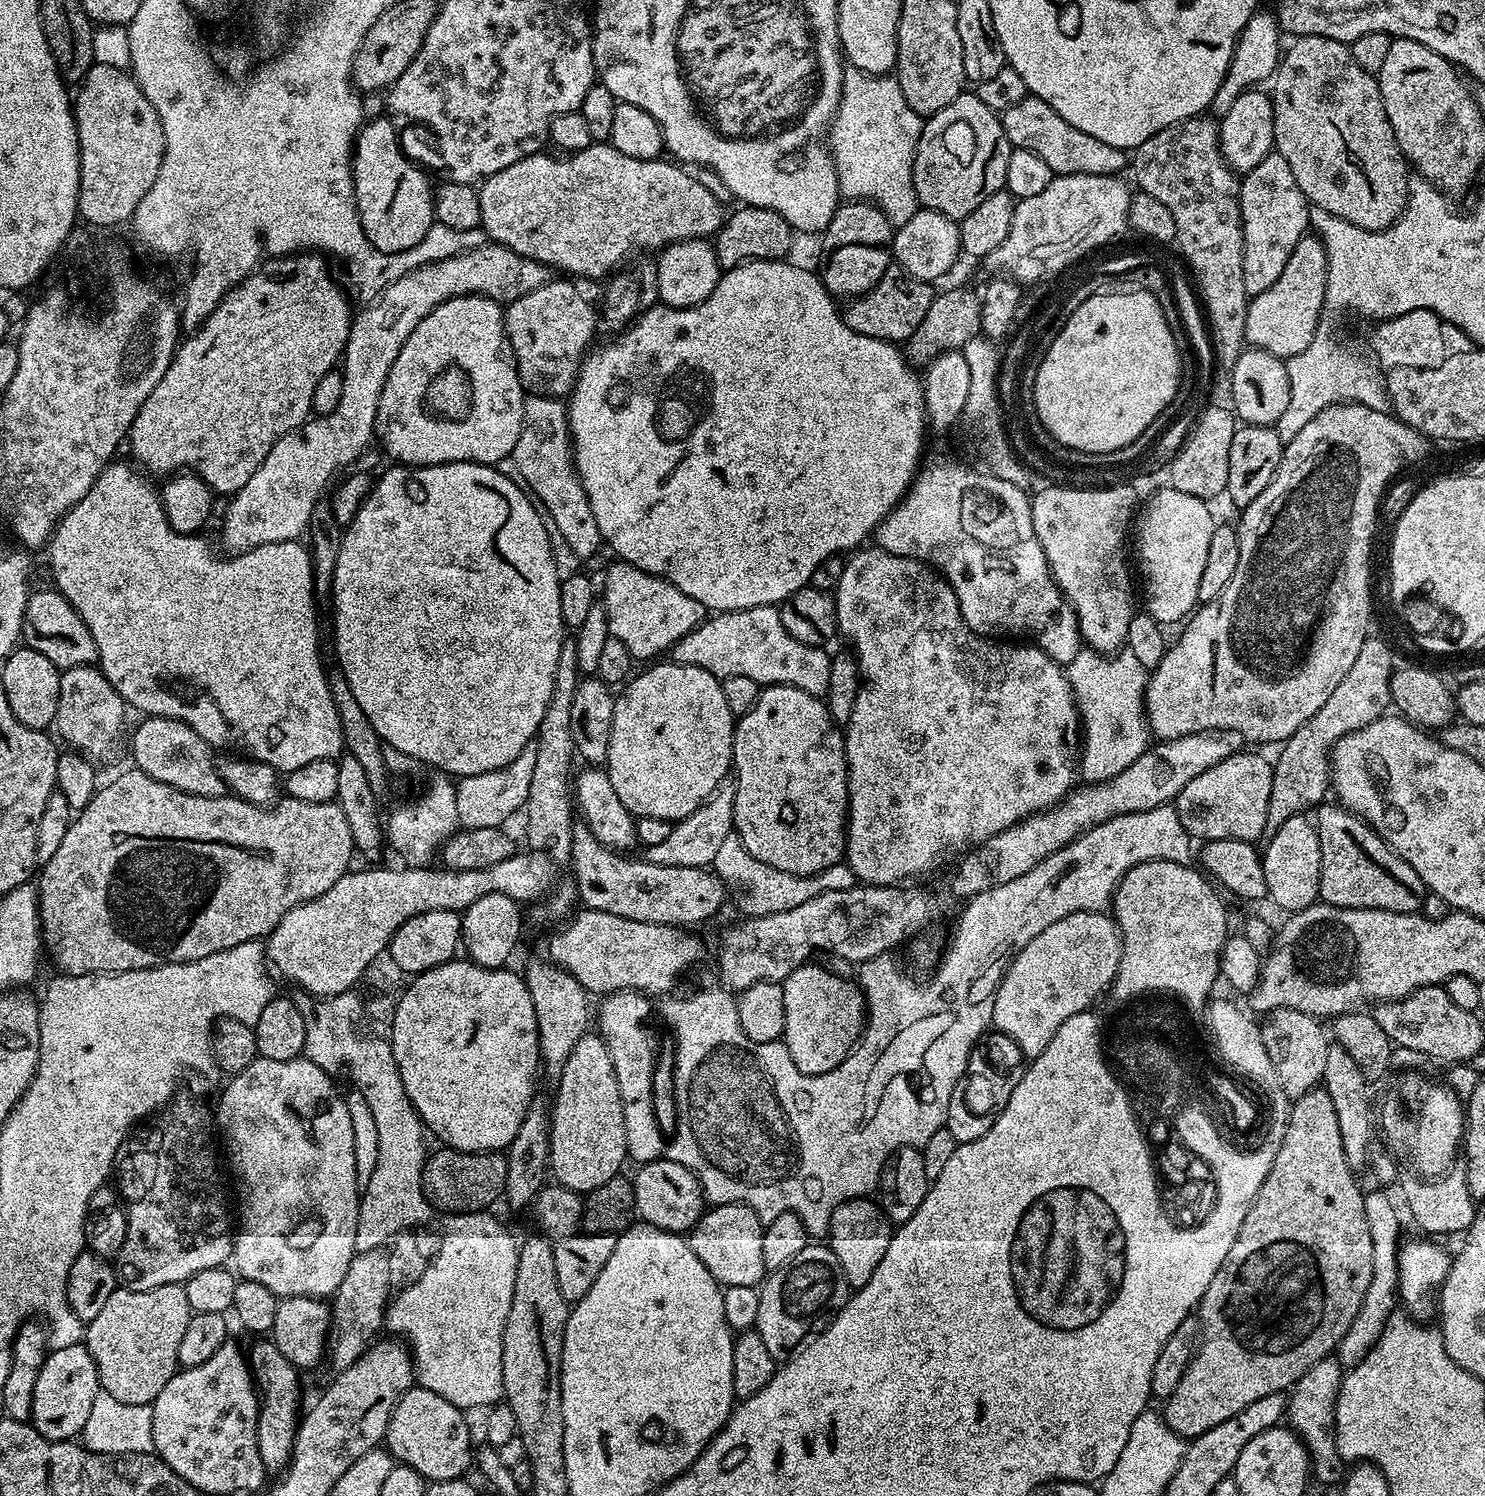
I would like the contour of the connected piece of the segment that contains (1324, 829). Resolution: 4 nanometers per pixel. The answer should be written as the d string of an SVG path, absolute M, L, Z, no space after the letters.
M1325 802L1315 809L1314 823L1322 850L1319 899L1323 903L1387 912L1416 914L1421 911L1420 903L1426 897L1424 883L1365 820L1340 807L1339 803Z

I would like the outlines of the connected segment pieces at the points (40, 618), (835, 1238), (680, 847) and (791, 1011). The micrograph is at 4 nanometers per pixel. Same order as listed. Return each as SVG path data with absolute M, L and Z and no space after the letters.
M55 590L33 591L29 595L28 605L24 611L22 640L27 647L38 650L38 654L43 654L45 658L50 658L50 662L54 662L54 666L61 670L97 663L94 638L86 622L82 622L78 610L70 606L68 599Z
M871 1199L847 1200L834 1210L830 1218L826 1244L838 1258L844 1277L853 1289L866 1286L866 1282L870 1282L870 1274L874 1274L878 1262L882 1262L882 1254L886 1254L886 1246L890 1246L893 1231L888 1217L881 1213Z
M727 776L712 791L710 798L706 798L706 802L698 806L698 810L694 810L694 814L690 814L685 820L673 823L670 838L664 839L659 846L650 846L646 849L648 863L662 866L690 866L691 868L708 868L712 865L714 854L720 849L723 840L733 835L735 797L736 783Z
M815 962L801 964L782 983L786 1006L782 1043L790 1050L794 1066L807 1076L834 1070L856 1047L863 1033L866 1023L863 992L851 979L832 974Z

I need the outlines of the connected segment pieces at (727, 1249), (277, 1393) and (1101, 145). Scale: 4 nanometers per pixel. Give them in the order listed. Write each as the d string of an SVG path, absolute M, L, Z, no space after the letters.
M718 1204L709 1207L699 1222L687 1233L690 1250L698 1254L698 1262L710 1270L721 1286L750 1286L756 1288L765 1279L766 1269L762 1262L762 1234L765 1221L754 1214L745 1204Z
M260 1338L253 1346L252 1352L247 1353L249 1365L254 1373L260 1395L260 1413L256 1437L258 1438L258 1454L262 1458L265 1473L283 1473L292 1458L292 1444L296 1441L298 1417L300 1408L300 1376L301 1373L278 1350L271 1339Z
M1029 94L1018 106L1010 106L1010 110L1002 113L1004 133L1013 148L1034 150L1038 158L1046 161L1052 173L1058 176L1070 174L1102 174L1115 176L1129 167L1130 160L1125 149L1115 148L1106 142L1098 142L1098 138L1090 138L1090 134L1082 134L1078 126L1070 126L1062 114L1058 114L1046 102Z

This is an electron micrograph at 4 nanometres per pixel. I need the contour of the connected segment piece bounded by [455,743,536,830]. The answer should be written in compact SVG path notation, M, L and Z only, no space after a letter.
M530 743L506 766L498 770L486 770L486 774L461 776L455 781L458 824L461 829L499 828L507 825L512 815L519 813L527 805L530 794L530 778L536 761L535 743Z

